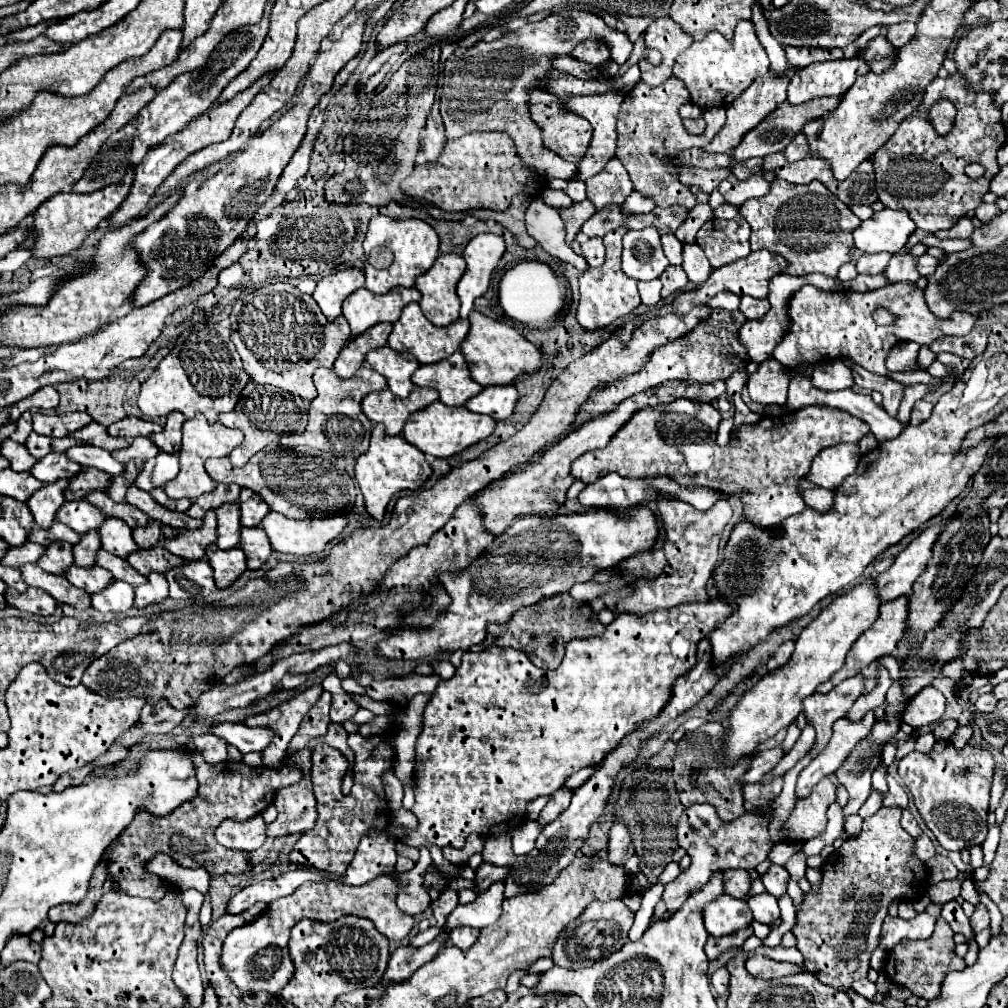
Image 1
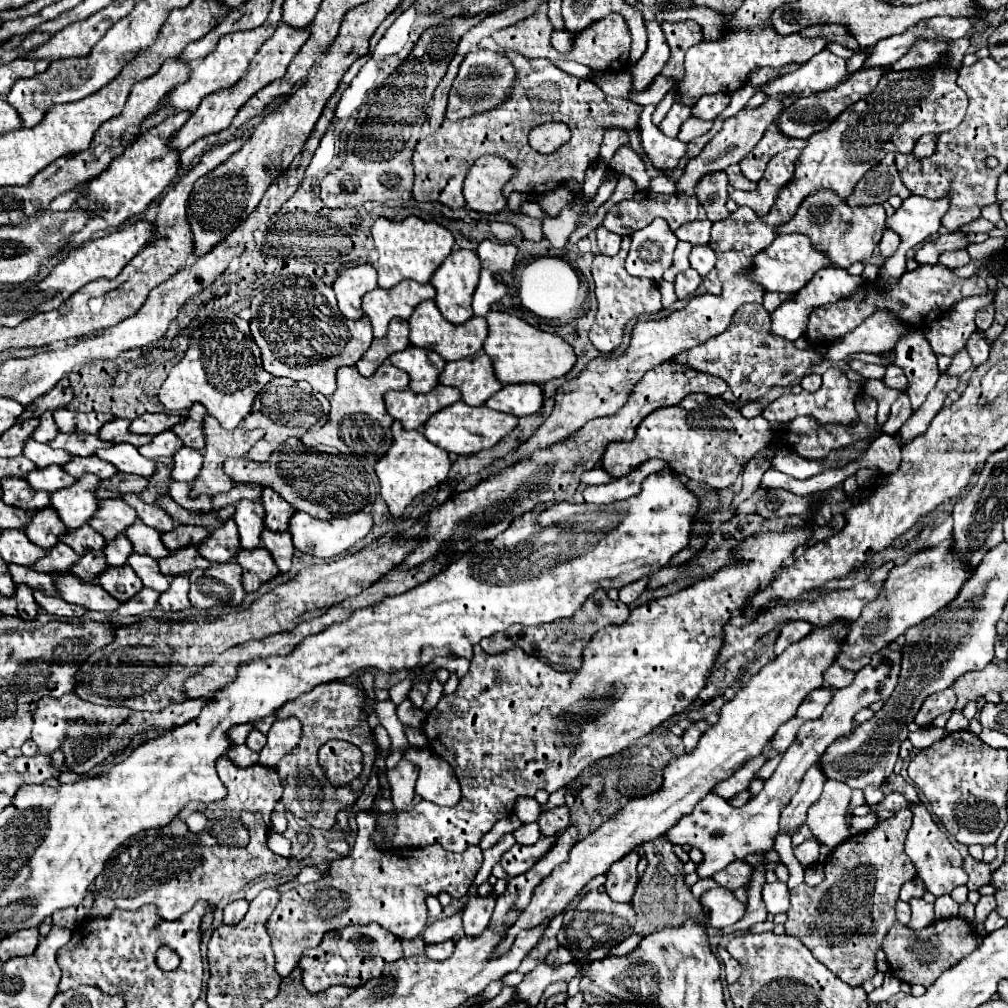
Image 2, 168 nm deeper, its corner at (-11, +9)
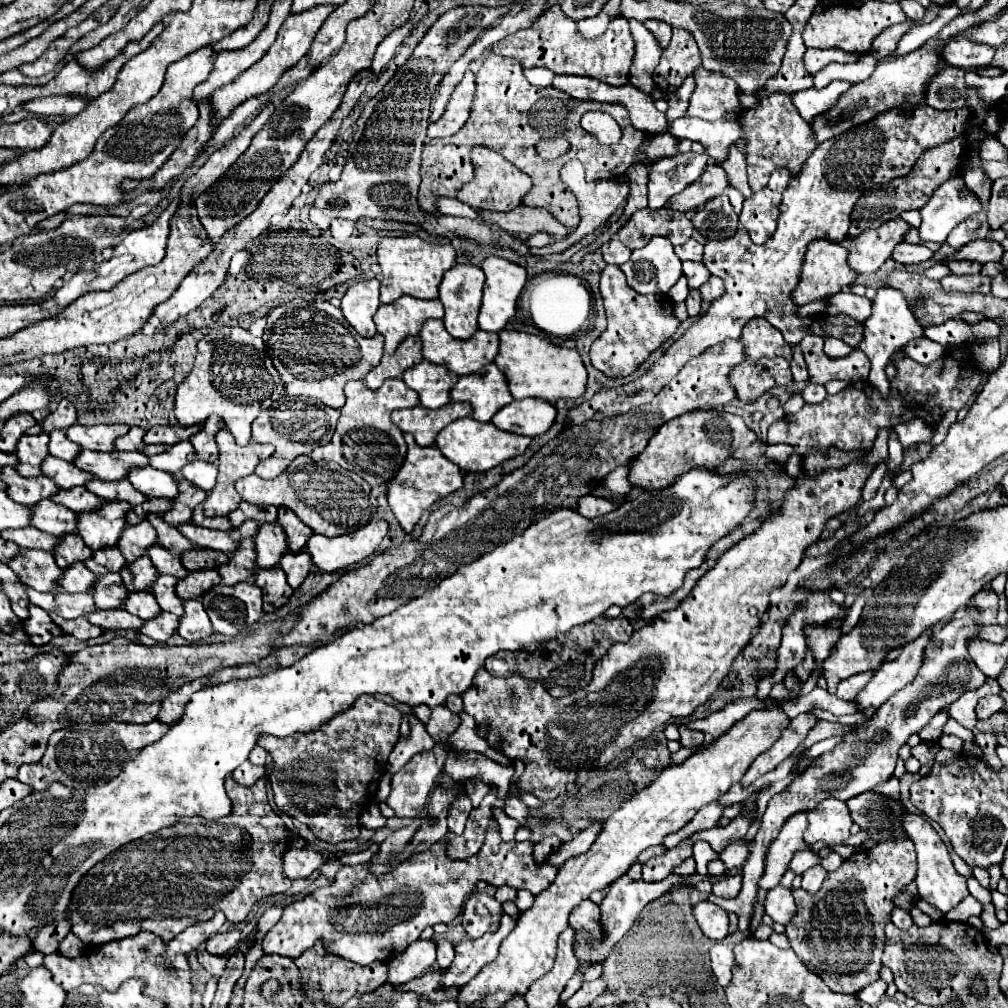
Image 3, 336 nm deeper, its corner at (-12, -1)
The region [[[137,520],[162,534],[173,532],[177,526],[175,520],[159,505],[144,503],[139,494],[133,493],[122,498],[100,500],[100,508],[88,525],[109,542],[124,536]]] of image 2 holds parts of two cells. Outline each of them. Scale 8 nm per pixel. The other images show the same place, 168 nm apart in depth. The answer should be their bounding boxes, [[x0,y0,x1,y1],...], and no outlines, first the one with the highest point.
[[122,493,177,534],[88,498,138,542]]

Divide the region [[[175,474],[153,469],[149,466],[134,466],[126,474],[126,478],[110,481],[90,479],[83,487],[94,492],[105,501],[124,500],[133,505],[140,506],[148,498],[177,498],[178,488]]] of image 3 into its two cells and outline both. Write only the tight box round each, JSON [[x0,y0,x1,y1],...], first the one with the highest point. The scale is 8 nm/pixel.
[[126,466,178,498],[83,479,148,507]]

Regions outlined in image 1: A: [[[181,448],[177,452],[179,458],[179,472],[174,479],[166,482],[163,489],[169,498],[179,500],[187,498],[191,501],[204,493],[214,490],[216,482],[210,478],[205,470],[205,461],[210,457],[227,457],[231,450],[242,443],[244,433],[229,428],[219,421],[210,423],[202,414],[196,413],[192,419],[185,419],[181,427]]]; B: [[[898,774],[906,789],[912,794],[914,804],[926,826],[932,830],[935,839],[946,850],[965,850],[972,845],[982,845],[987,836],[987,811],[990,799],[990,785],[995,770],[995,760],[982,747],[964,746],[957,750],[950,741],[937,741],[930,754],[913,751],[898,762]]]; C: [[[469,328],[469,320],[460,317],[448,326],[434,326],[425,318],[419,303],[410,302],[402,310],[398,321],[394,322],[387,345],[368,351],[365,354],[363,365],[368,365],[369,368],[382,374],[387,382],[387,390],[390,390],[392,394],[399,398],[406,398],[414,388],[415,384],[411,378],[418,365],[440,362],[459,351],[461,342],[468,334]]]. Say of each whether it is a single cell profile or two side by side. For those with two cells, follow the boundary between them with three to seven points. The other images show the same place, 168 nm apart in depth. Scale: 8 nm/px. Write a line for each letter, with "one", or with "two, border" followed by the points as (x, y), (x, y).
A: one
B: one
C: two, border (386, 345), (397, 351), (407, 352), (420, 363)

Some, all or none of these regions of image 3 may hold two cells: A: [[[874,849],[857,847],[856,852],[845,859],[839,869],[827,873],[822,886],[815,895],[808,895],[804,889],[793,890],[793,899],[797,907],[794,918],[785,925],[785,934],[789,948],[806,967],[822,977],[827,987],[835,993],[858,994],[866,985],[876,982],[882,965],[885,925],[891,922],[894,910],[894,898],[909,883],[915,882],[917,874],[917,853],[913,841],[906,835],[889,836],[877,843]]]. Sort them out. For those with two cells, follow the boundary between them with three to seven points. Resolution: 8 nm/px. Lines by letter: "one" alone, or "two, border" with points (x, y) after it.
A: one

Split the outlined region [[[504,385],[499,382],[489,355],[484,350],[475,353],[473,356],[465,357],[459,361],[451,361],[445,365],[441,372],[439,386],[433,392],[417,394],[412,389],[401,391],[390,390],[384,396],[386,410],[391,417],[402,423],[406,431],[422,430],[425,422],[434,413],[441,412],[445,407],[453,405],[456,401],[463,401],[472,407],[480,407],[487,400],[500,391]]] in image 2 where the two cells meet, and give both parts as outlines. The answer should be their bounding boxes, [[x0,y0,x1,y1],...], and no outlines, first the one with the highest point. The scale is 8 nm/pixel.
[[439,350,504,407],[384,384,462,431]]

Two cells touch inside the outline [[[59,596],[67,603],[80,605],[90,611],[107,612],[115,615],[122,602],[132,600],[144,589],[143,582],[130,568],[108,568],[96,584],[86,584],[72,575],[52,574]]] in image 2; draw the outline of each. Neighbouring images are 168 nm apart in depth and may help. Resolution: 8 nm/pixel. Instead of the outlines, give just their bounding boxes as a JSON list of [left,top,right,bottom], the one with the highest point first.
[[98,564,144,602],[52,574,122,615]]

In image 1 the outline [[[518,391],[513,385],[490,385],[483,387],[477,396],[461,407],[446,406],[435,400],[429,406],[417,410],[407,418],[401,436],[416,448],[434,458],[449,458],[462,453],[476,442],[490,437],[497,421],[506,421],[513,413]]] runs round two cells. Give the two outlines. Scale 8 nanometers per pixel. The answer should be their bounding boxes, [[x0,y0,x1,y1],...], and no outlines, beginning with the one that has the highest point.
[[466,385,518,421],[401,400,497,458]]

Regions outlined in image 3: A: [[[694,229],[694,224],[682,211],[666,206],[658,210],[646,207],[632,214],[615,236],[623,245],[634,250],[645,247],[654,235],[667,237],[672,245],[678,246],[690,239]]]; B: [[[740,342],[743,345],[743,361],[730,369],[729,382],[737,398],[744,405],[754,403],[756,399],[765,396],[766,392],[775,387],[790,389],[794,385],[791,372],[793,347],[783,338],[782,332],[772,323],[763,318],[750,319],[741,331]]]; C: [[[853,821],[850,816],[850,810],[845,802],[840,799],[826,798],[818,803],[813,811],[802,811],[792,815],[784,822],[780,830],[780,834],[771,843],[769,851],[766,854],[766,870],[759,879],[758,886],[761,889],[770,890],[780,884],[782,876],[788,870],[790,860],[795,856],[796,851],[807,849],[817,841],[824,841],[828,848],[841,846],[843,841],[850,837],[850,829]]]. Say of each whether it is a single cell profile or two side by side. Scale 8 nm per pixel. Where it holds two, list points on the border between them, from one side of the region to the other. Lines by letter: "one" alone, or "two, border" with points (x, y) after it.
A: one
B: one
C: two, border (808, 812), (808, 823), (803, 832), (803, 839), (807, 843)

